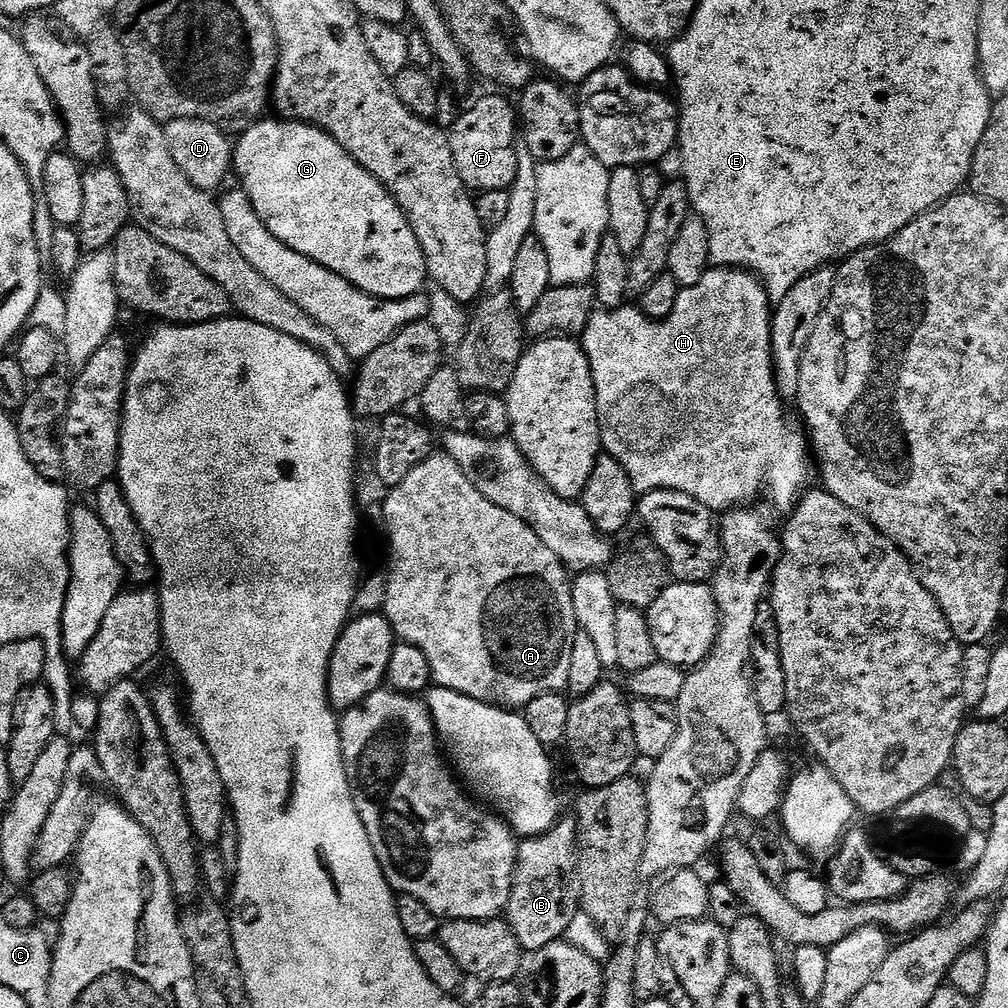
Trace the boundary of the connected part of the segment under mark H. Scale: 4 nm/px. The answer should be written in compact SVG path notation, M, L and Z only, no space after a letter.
M712 266L702 278L702 282L698 282L698 286L681 288L678 302L674 302L674 310L670 310L670 314L665 320L652 320L636 306L597 310L592 313L590 322L582 334L582 343L594 378L594 394L596 395L596 409L600 423L600 442L607 455L622 462L622 470L626 470L626 474L630 474L630 482L635 486L637 493L653 492L659 488L678 490L682 494L690 494L690 498L702 502L702 506L706 506L713 514L723 514L737 506L751 505L752 499L759 492L764 491L768 495L769 502L778 511L784 512L783 514L791 513L795 508L797 500L809 487L808 475L811 472L813 475L814 464L810 459L810 441L807 435L799 427L796 429L784 417L786 404L778 394L774 366L772 365L772 347L770 346L773 307L773 301L768 299L768 291L764 289L761 277L751 272L745 272L742 268Z

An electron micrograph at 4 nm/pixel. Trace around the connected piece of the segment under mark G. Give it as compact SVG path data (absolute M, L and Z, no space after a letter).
M261 118L244 132L239 133L232 153L235 179L236 176L240 179L239 187L250 198L250 202L254 206L258 218L262 218L266 230L270 230L270 234L274 234L274 238L278 238L278 242L286 242L286 246L290 246L290 250L298 250L298 254L306 254L306 258L318 262L318 266L326 266L326 270L334 270L334 274L346 278L346 282L358 286L358 290L371 296L377 296L383 300L401 300L421 291L425 287L423 284L426 284L428 274L424 265L422 246L418 246L418 238L414 238L414 230L410 226L406 214L402 214L398 202L384 189L382 182L378 182L378 178L371 176L362 166L358 166L358 162L354 162L354 158L350 158L350 154L346 154L346 150L342 150L342 146L338 146L338 142L334 142L334 138L330 138L330 134L326 134L321 128L315 128L313 124L303 124L300 120L268 119Z

